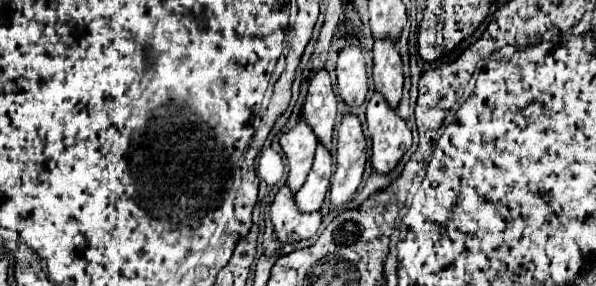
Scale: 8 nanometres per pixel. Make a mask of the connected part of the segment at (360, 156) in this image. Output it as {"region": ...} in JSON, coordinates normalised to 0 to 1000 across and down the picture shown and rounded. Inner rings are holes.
{"region":[[[579,402],[565,458],[565,591],[552,661],[559,717],[579,717],[599,668],[616,563],[609,444],[596,402]]]}

